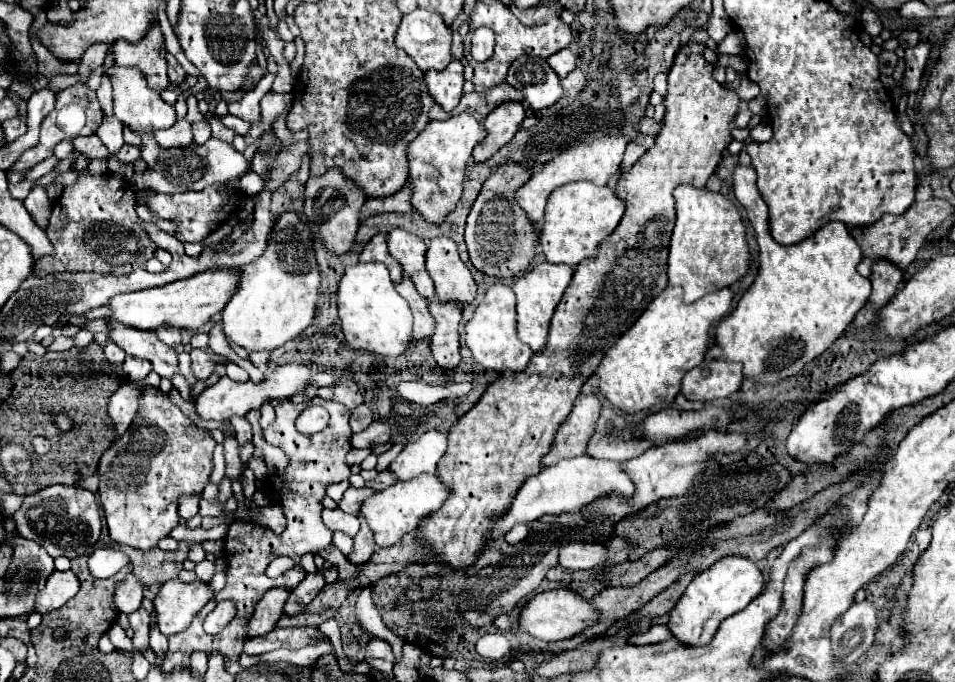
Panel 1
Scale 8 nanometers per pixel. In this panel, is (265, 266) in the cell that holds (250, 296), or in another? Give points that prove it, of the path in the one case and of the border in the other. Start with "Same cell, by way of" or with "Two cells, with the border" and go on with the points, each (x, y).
Same cell, by way of (261, 281)

